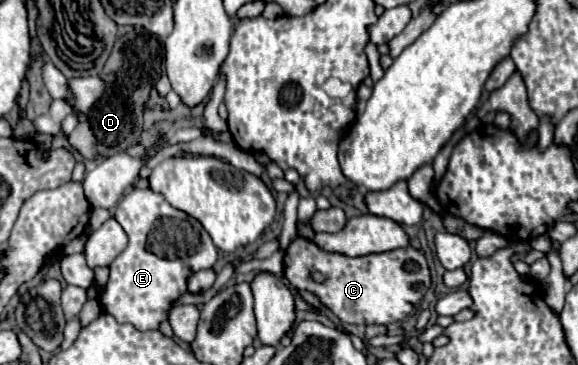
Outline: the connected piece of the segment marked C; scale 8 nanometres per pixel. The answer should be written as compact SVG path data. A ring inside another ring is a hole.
M296 237L288 245L284 253L284 275L296 289L316 295L318 301L326 305L342 323L352 325L390 325L394 321L402 321L430 287L426 257L414 247L386 251L378 255L348 257L342 253L326 253L314 241L304 237ZM312 271L324 273L326 281L312 281Z

